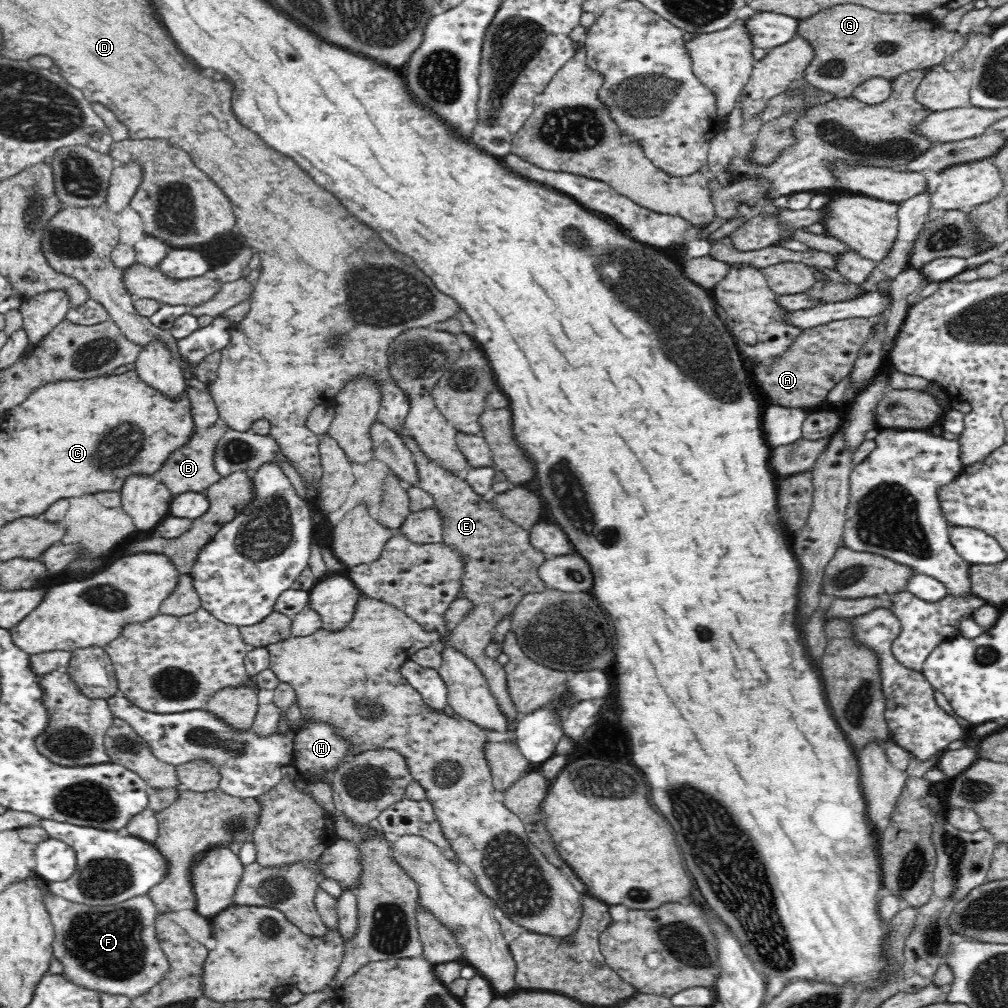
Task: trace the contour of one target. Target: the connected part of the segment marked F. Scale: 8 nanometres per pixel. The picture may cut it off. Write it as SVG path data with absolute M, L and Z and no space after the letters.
M50 892L43 901L55 928L53 957L63 962L63 973L72 982L133 999L149 993L170 973L170 961L157 937L157 916L162 912L149 894L101 907L73 903Z

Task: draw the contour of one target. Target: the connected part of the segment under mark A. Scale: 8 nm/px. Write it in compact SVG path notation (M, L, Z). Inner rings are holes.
M860 317L835 320L806 329L791 349L771 365L757 364L754 367L757 389L766 393L776 405L821 409L826 405L826 396L832 387L850 373L862 345L871 334L872 321Z

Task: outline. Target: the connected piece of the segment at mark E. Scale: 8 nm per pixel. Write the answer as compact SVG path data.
M405 429L396 433L412 453L412 460L418 472L417 485L431 494L435 506L444 517L443 542L456 550L460 549L465 558L461 590L475 607L464 621L453 626L449 644L456 650L461 650L477 664L485 676L490 693L497 701L499 711L508 719L508 731L514 732L518 711L508 691L506 668L496 657L486 654L486 647L493 641L497 623L506 617L506 614L511 614L526 594L539 593L548 588L538 574L538 566L548 556L532 546L528 529L523 529L508 519L493 501L486 501L463 477L446 471L428 458L414 437L407 434Z

